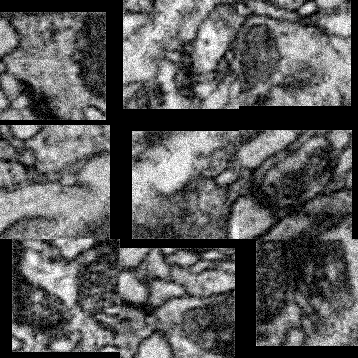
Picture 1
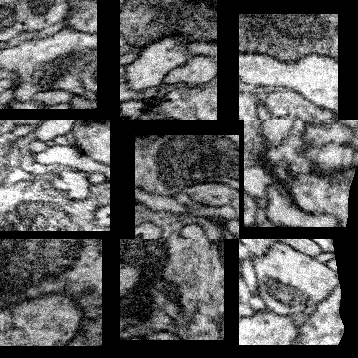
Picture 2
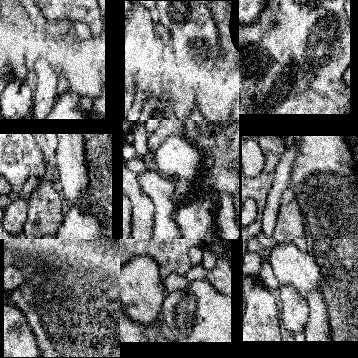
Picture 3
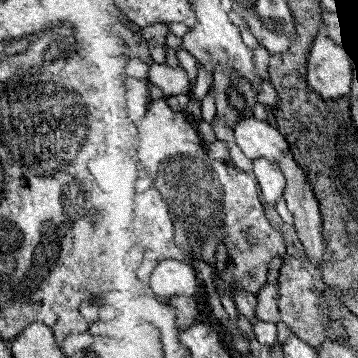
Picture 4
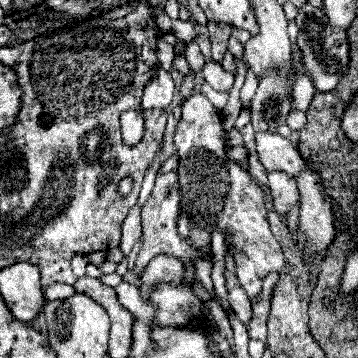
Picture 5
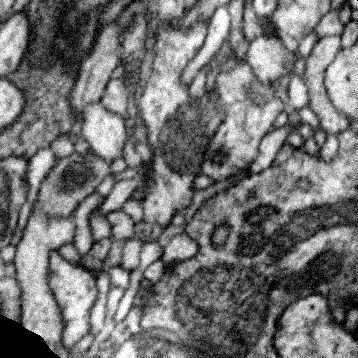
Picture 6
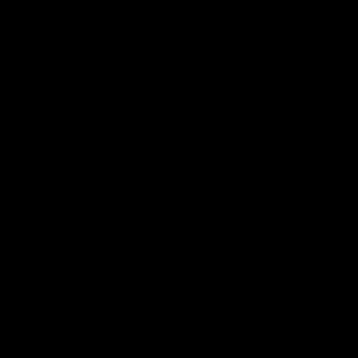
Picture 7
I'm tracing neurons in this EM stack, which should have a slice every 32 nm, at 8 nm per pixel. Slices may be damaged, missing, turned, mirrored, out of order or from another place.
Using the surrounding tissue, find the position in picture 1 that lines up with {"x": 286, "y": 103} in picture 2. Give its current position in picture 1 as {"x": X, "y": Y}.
{"x": 8, "y": 175}

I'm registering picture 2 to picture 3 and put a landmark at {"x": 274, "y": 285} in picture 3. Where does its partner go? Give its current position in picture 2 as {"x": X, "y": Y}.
{"x": 159, "y": 89}

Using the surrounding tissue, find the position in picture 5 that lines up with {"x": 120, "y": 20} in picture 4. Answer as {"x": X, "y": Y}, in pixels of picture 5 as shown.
{"x": 192, "y": 6}

